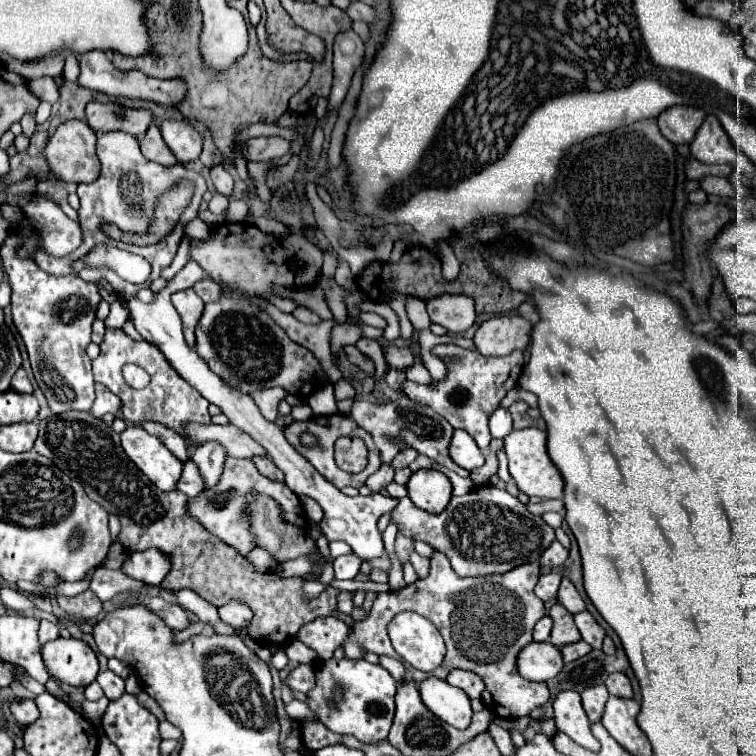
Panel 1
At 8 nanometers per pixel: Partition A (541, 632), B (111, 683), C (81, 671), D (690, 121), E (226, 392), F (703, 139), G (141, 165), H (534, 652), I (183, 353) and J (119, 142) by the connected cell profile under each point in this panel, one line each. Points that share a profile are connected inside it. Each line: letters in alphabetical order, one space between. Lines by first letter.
A
B
C
D
E I
F
G J
H

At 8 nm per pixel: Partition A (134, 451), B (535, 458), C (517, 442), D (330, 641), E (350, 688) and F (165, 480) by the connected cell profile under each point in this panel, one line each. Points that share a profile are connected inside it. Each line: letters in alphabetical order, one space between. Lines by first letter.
A F
B C
D
E

